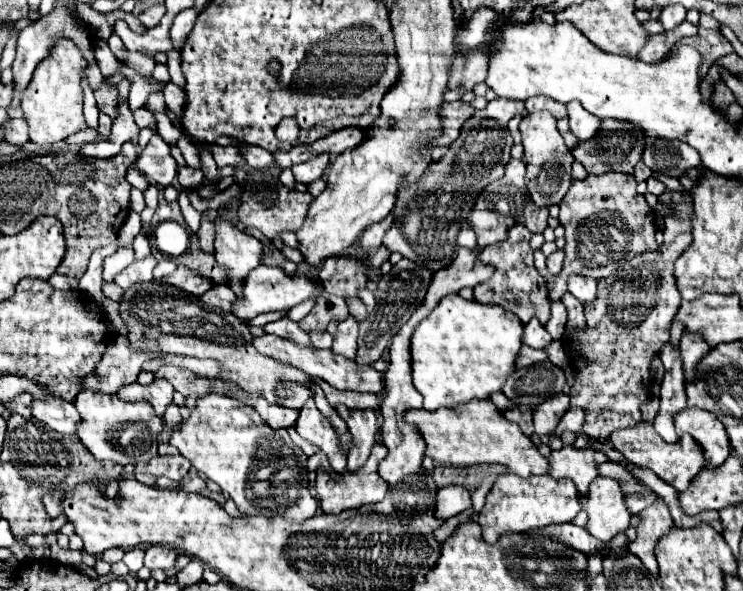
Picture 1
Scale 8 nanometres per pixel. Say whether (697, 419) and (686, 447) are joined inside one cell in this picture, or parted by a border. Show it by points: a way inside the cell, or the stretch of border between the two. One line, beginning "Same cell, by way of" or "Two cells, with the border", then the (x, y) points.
Two cells, with the border (678, 436), (682, 436), (682, 434), (689, 434), (701, 446), (702, 456), (706, 457), (705, 466), (702, 466), (703, 471)

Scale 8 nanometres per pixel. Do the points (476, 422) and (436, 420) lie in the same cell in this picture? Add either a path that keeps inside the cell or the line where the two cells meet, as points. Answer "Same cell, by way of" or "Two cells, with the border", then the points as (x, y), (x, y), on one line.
Same cell, by way of (456, 423)

